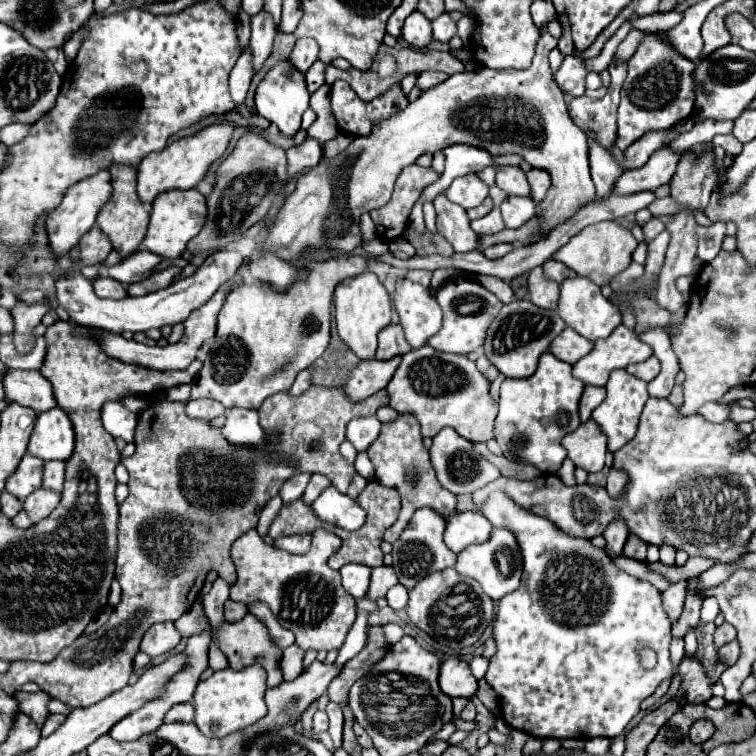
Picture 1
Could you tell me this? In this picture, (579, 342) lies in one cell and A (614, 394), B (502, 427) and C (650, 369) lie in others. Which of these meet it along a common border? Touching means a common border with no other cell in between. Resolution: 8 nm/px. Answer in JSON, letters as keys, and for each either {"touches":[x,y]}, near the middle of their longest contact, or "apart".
{"A":"apart","B":{"touches":[558,357]},"C":"apart"}

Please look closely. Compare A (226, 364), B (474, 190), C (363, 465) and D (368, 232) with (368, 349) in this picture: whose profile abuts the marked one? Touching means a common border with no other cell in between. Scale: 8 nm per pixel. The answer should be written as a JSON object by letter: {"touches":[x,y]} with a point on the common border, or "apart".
{"A":{"touches":[341,281]},"B":"apart","C":"apart","D":"apart"}

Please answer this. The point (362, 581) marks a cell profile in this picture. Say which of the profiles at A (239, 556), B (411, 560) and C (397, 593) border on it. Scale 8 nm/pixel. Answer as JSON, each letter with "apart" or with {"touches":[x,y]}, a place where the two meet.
{"A":{"touches":[344,587]},"B":"apart","C":"apart"}

